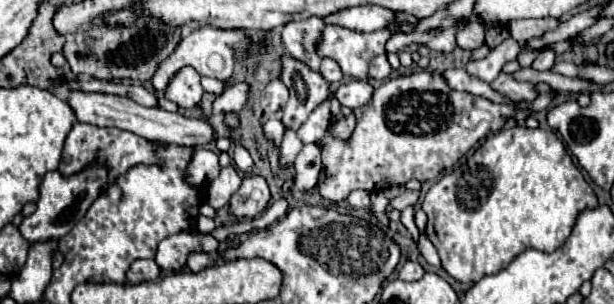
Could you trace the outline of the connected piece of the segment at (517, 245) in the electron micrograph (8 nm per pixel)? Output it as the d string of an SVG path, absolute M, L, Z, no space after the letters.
M512 127L502 129L488 137L476 153L466 161L466 167L458 167L446 173L424 195L422 209L428 215L428 237L438 249L442 267L456 281L478 281L484 275L498 273L516 255L526 249L538 249L544 253L556 251L570 237L578 215L584 209L596 209L598 199L590 183L572 163L562 141L554 131Z

